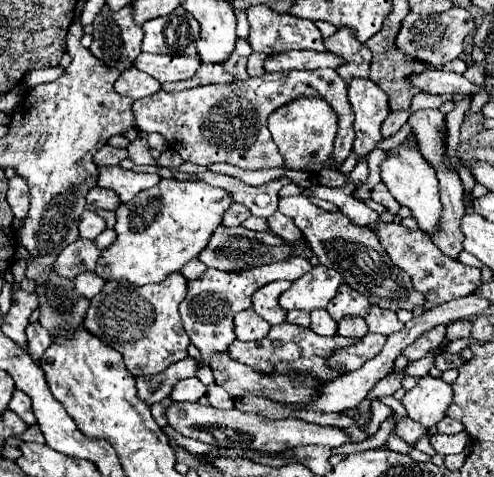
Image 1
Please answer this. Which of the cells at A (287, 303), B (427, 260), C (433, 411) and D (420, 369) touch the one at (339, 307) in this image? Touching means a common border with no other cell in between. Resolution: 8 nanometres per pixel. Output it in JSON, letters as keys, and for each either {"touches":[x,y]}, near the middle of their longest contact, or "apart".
{"A":{"touches":[333,296]},"B":"apart","C":"apart","D":"apart"}

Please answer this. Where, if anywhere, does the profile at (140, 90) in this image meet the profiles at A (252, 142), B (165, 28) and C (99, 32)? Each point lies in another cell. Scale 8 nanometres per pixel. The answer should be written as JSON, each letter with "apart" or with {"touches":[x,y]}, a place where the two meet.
{"A":{"touches":[147,95]},"B":"apart","C":{"touches":[125,69]}}

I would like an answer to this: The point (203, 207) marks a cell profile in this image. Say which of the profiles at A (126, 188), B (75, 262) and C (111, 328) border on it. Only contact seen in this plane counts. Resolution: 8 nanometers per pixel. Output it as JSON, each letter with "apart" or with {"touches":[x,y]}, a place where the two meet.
{"A":{"touches":[139,192]},"B":{"touches":[95,262]},"C":{"touches":[141,285]}}

